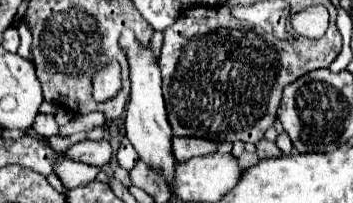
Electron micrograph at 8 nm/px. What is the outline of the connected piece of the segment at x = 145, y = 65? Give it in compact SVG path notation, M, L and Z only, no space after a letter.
M123 31L119 37L119 47L123 47L127 61L129 61L129 77L131 77L131 97L125 113L125 135L133 143L139 157L161 171L165 181L171 181L175 175L175 157L171 153L171 125L167 123L167 111L165 101L161 93L161 71L155 57L155 51L151 47L139 47L139 41L135 39L133 31Z

